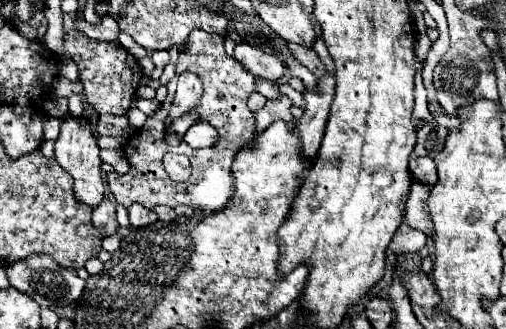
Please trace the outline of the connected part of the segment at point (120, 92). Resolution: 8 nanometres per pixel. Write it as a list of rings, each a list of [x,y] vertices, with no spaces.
[[[77,30],[65,34],[65,56],[75,60],[79,66],[79,78],[85,88],[87,102],[99,112],[99,114],[127,114],[127,110],[133,104],[135,92],[139,88],[139,82],[143,78],[141,66],[137,60],[123,50],[119,42],[101,42],[93,40]]]

